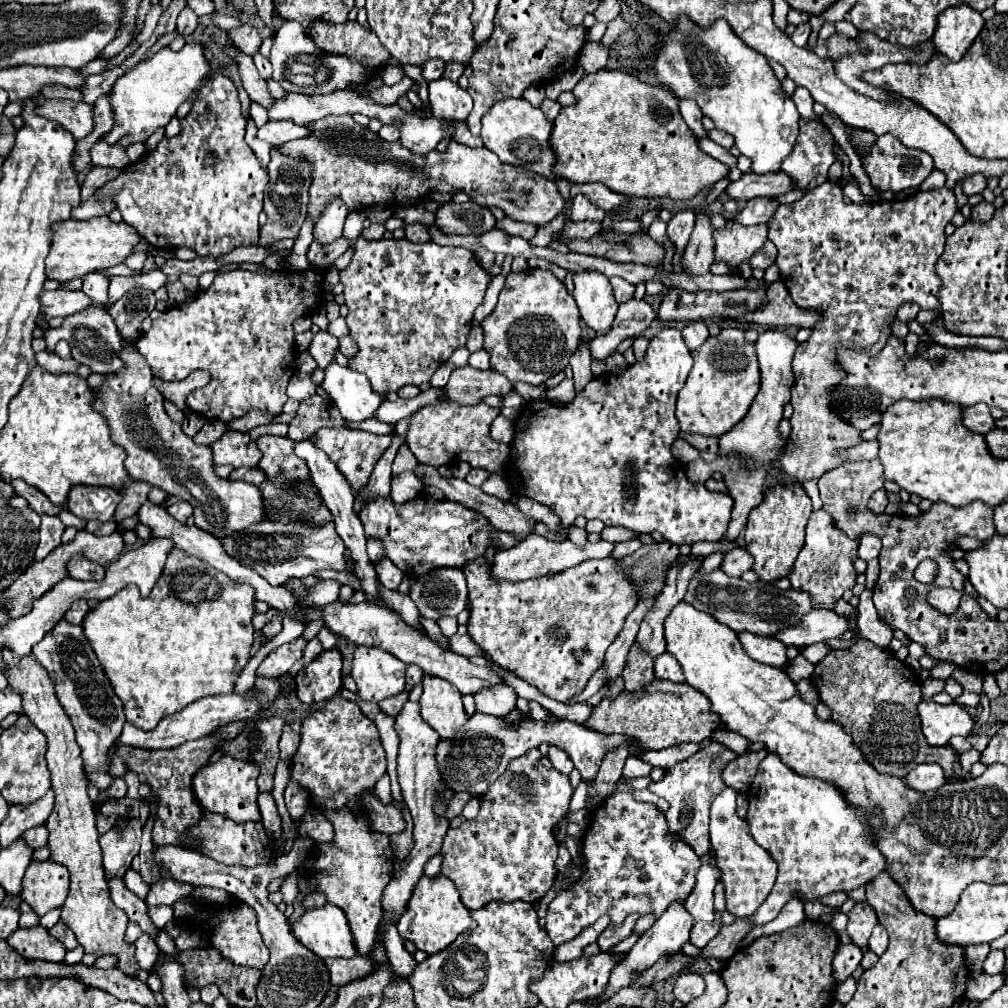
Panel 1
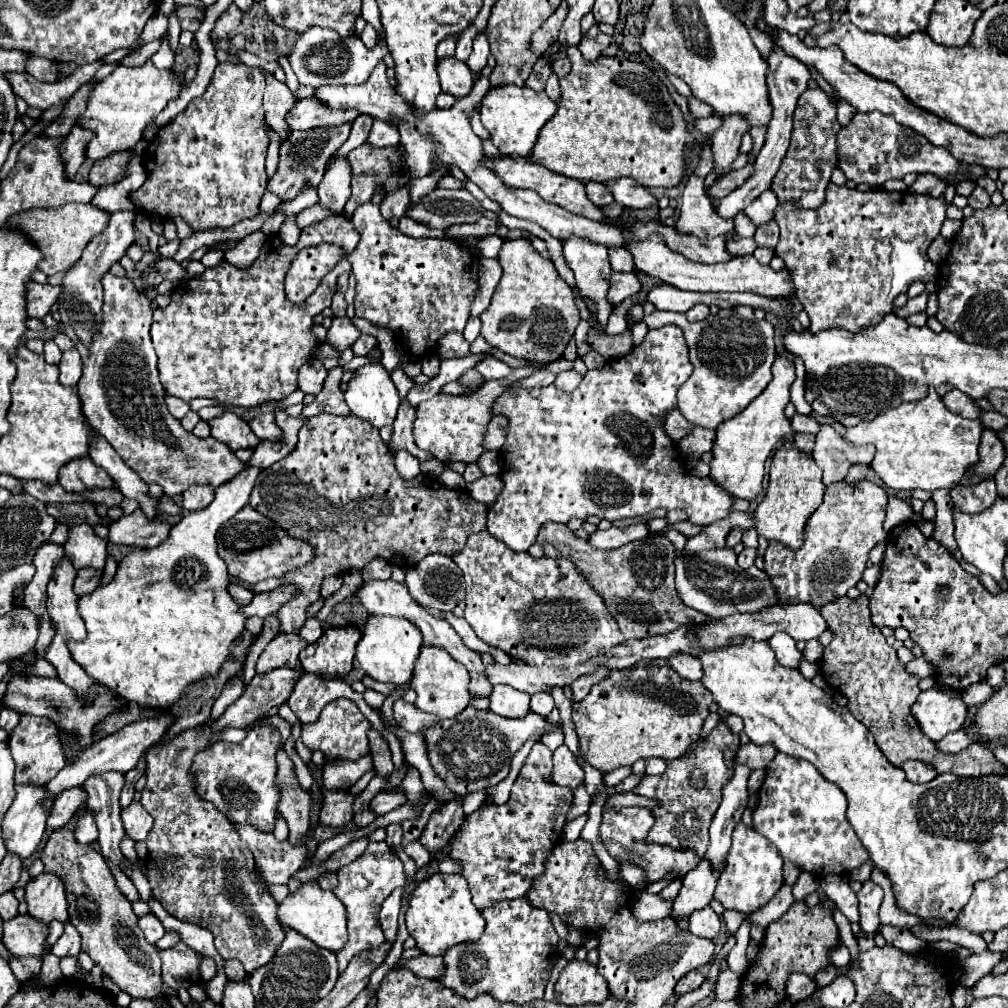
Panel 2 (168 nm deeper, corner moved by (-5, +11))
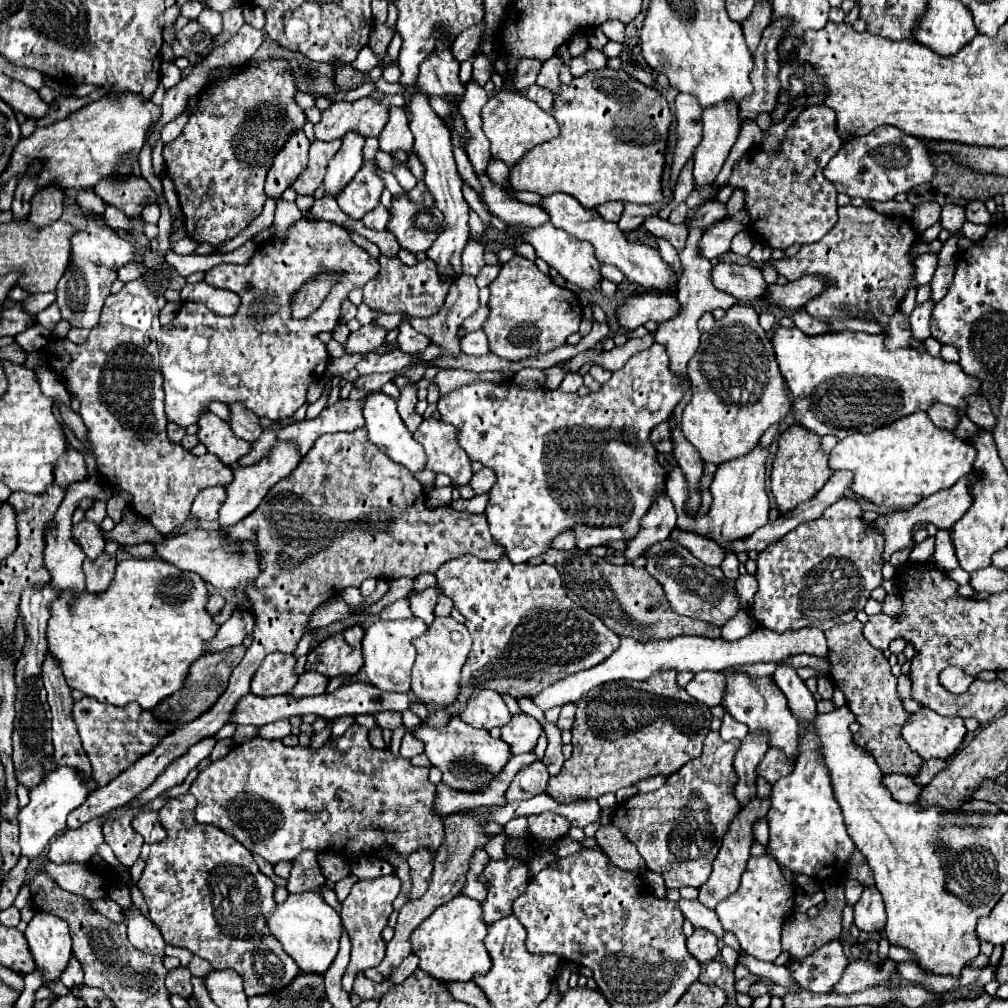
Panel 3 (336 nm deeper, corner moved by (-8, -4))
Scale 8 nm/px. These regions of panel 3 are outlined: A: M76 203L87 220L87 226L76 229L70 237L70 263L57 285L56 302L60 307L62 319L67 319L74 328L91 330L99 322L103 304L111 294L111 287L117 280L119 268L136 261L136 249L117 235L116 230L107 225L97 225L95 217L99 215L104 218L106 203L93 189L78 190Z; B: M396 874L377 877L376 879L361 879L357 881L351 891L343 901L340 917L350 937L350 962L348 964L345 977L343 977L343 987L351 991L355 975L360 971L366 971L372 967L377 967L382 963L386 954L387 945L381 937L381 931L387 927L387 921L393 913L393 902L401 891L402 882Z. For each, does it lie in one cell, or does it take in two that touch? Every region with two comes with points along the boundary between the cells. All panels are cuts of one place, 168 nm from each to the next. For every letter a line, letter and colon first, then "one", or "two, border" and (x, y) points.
A: one
B: one

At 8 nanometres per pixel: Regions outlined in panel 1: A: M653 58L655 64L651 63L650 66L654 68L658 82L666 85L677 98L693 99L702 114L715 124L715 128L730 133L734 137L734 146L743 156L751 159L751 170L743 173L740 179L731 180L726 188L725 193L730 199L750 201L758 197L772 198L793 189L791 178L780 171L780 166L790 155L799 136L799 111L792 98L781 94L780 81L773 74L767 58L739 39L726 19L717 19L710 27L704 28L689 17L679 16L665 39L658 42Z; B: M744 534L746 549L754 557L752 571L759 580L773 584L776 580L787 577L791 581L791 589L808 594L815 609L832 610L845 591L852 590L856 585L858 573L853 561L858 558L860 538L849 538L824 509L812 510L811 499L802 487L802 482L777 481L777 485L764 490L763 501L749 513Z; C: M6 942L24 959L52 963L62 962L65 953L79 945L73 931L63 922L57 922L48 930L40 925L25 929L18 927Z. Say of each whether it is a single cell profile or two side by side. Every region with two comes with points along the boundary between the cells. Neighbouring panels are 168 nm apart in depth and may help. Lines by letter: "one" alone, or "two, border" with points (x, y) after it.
A: two, border (750, 170), (759, 174), (766, 171), (779, 171)
B: two, border (812, 510), (805, 525), (804, 544), (786, 576)
C: two, border (48, 930), (63, 945), (66, 951)

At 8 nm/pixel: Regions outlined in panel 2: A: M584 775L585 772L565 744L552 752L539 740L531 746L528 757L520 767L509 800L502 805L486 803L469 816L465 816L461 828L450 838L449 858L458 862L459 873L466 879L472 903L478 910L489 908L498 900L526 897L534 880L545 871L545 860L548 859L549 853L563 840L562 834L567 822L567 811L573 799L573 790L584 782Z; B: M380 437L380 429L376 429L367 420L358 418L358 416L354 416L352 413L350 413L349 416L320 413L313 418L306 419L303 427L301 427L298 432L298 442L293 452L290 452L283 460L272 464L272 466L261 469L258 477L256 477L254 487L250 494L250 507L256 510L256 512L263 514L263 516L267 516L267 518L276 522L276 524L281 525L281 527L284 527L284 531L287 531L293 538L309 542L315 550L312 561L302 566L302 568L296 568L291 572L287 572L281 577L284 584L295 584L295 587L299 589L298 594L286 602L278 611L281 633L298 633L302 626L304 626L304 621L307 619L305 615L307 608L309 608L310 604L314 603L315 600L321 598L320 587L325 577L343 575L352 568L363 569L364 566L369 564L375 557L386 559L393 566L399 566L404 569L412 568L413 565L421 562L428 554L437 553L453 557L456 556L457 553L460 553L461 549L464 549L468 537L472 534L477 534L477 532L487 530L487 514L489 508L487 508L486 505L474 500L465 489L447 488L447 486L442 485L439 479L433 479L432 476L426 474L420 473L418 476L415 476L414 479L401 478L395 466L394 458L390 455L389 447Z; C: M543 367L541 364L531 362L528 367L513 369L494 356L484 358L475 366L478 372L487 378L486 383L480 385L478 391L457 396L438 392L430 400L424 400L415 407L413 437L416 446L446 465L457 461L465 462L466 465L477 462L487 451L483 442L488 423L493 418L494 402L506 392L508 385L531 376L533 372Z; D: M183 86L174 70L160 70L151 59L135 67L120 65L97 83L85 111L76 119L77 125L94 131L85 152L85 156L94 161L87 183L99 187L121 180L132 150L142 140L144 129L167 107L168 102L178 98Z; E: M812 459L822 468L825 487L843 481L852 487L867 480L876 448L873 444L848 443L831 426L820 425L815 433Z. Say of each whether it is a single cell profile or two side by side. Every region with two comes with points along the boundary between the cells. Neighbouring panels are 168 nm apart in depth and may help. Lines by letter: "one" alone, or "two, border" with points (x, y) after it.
A: two, border (553, 752), (550, 778), (555, 783), (567, 785), (572, 790)
B: one
C: two, border (513, 369), (505, 377), (489, 379), (487, 381)
D: two, border (131, 151), (114, 151), (94, 161)
E: two, border (870, 464), (854, 463), (845, 473), (843, 480)

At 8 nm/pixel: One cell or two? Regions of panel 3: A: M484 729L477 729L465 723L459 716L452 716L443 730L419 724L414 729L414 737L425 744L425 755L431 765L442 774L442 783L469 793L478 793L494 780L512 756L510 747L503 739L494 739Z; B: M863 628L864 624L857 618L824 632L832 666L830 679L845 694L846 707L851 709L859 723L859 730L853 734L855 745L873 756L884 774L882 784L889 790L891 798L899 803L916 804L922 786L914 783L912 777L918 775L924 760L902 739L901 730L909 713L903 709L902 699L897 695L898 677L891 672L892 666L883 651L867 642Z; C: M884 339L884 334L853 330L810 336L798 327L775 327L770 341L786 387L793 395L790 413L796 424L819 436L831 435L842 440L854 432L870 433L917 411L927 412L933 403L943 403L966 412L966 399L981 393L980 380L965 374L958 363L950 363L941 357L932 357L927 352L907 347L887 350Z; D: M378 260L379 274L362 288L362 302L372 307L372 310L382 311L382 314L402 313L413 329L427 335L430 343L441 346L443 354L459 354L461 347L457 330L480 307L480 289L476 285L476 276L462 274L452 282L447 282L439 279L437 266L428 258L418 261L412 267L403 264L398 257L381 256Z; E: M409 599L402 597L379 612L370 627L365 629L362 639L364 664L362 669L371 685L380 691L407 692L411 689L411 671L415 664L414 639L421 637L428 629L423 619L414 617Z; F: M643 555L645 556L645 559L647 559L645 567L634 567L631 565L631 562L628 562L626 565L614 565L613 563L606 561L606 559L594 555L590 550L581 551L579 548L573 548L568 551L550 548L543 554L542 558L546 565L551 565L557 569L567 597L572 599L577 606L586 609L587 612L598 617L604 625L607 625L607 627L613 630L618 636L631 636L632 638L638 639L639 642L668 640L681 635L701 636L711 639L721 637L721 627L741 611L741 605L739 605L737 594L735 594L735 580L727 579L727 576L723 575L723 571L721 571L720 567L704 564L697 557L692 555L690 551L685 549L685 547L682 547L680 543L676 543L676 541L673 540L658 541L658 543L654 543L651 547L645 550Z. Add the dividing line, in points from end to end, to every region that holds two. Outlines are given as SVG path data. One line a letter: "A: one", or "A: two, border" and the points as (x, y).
A: one
B: two, border (884, 775), (899, 773), (911, 777)
C: one
D: two, border (452, 282), (444, 296), (441, 308), (435, 314), (425, 317), (412, 317), (408, 320)
E: two, border (413, 617), (409, 616), (395, 620), (377, 618)
F: two, border (645, 567), (662, 587), (666, 600), (674, 610), (683, 615), (711, 622), (720, 628)

